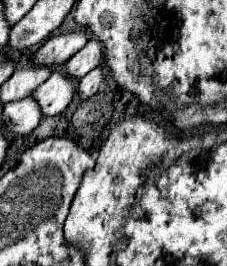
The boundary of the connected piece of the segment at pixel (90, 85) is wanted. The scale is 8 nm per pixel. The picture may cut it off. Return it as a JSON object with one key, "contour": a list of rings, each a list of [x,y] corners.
{"contour":[[[98,66],[98,68],[90,70],[90,72],[80,80],[80,84],[78,84],[78,96],[80,96],[82,100],[94,96],[94,94],[98,92],[98,88],[100,88],[102,82],[104,82],[104,66]]]}

